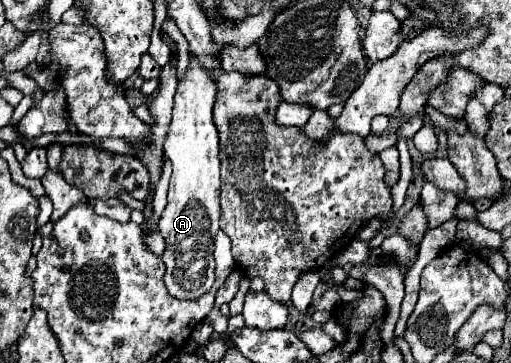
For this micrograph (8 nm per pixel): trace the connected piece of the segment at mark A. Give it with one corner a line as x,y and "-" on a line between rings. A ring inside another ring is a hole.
191,54
189,70
177,84
173,120
169,124
163,152
173,164
167,208
159,220
159,232
165,238
163,262
167,266
165,284
171,296
195,300
211,290
215,280
213,234
219,230
219,136
213,124
215,76

